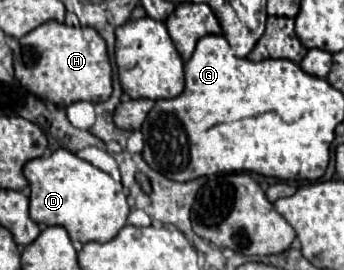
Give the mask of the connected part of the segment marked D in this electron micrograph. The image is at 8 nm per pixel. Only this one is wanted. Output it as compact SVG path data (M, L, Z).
M57 149L47 157L31 159L25 165L25 177L31 189L31 219L39 225L65 227L71 241L111 241L127 223L129 205L123 185L67 149Z

